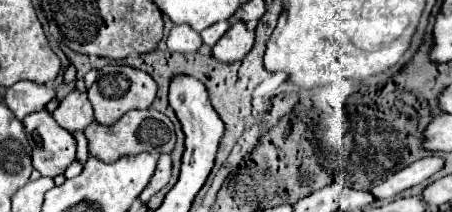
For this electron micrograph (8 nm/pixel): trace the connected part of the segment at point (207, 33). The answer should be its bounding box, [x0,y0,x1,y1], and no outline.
[201,21,231,47]

